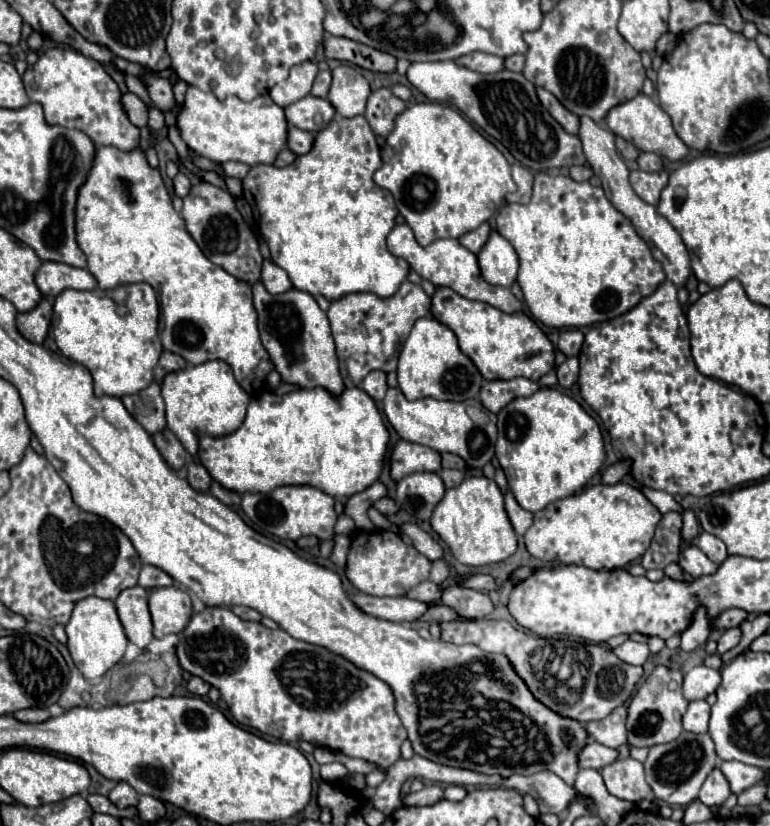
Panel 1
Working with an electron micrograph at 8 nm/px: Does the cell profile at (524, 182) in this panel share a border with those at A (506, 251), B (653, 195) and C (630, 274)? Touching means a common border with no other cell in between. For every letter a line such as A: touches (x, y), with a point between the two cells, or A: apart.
A: apart
B: apart
C: touches (531, 195)

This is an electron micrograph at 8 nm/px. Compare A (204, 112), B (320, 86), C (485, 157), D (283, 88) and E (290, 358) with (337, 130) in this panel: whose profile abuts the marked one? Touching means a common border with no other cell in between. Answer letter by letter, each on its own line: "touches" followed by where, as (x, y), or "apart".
A: touches (262, 163)
B: apart
C: touches (382, 186)
D: apart
E: touches (302, 290)

